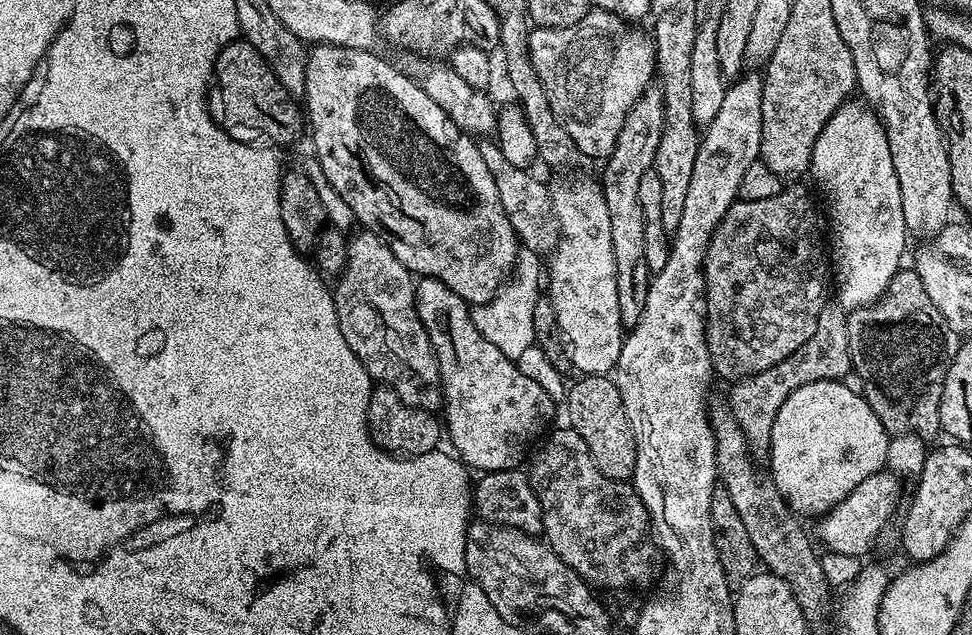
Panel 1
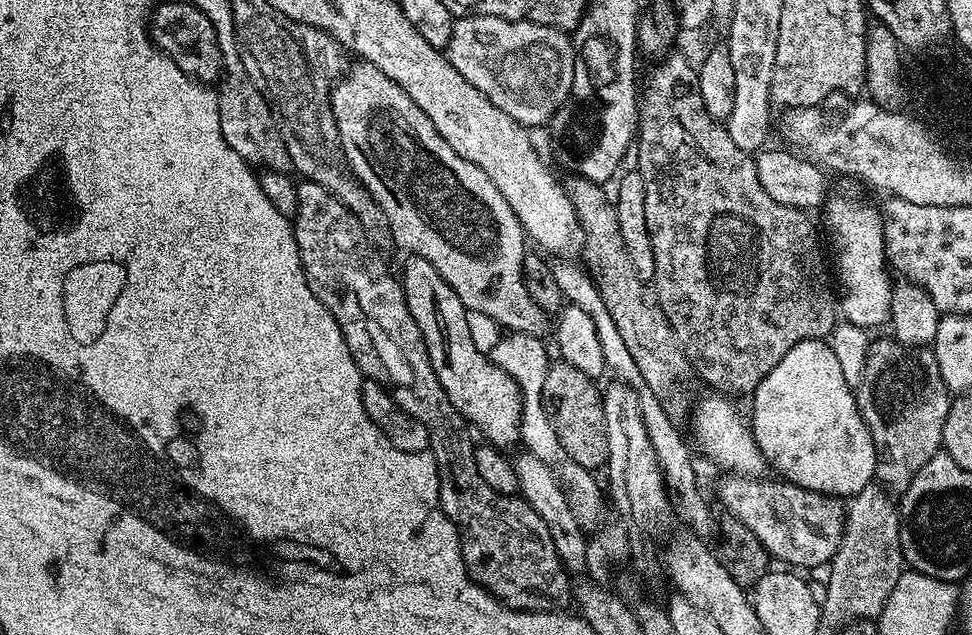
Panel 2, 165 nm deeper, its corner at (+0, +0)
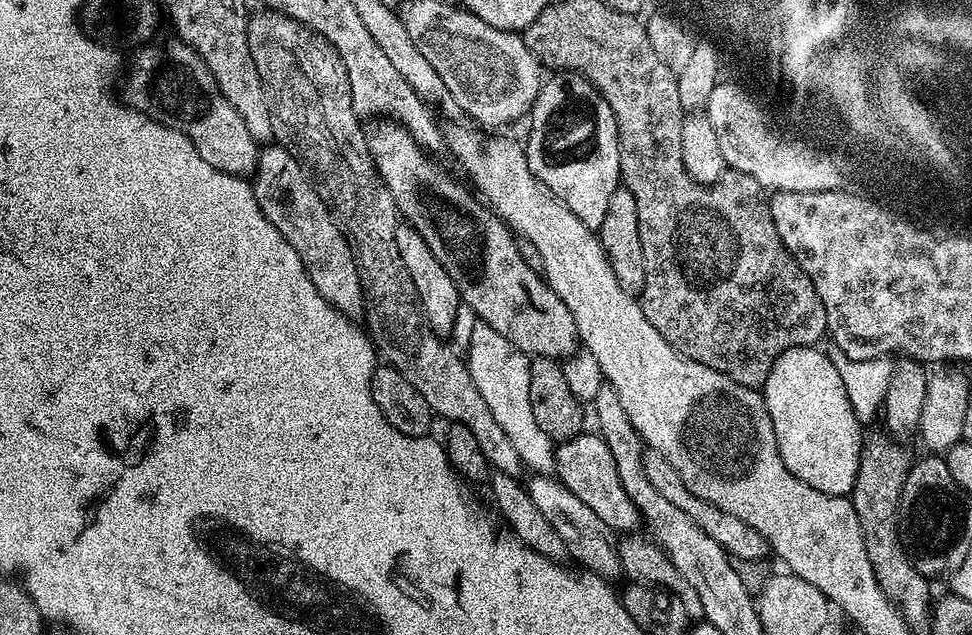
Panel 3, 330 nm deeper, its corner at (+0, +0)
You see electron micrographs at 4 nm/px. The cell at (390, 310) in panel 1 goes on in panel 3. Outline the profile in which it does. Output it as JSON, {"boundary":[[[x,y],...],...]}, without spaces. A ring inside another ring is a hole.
{"boundary":[[[264,146],[250,183],[262,214],[266,214],[274,230],[294,246],[294,254],[302,258],[302,266],[306,266],[306,274],[310,282],[314,282],[314,290],[318,290],[330,306],[340,311],[340,315],[363,317],[366,297],[352,245],[341,232],[332,212],[324,205],[324,199],[316,193],[315,183],[304,167],[285,148]]]}

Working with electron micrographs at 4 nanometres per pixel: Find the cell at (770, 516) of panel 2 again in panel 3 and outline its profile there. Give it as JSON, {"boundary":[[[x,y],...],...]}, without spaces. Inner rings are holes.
{"boundary":[[[648,448],[645,451],[644,469],[654,490],[658,490],[658,494],[662,494],[662,498],[668,499],[672,505],[678,506],[678,510],[683,510],[692,519],[694,526],[706,530],[706,534],[710,534],[710,538],[714,538],[714,542],[718,542],[718,546],[722,546],[722,550],[729,556],[737,560],[762,560],[769,555],[768,543],[764,541],[762,534],[758,534],[758,530],[746,526],[742,518],[734,518],[734,514],[726,514],[718,510],[718,506],[690,494],[690,490],[686,490],[686,482],[682,482],[682,478],[678,476],[678,470],[674,470],[674,466],[670,466],[670,462],[666,462],[666,458],[658,454],[658,450]]]}

